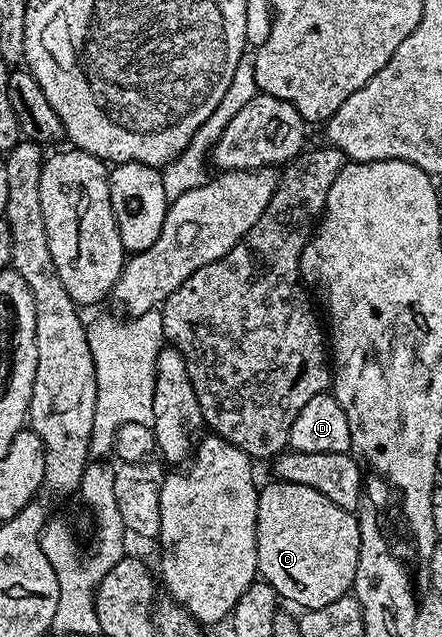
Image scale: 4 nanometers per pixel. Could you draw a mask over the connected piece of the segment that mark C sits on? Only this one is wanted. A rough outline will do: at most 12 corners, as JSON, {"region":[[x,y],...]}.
{"region":[[271,479],[258,576],[303,611],[348,596],[360,518]]}

